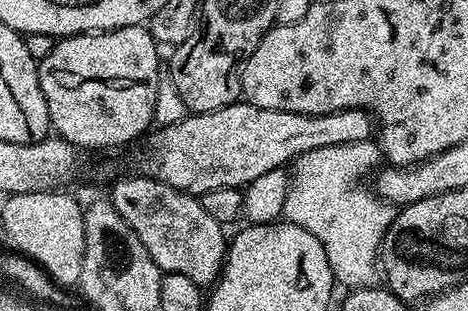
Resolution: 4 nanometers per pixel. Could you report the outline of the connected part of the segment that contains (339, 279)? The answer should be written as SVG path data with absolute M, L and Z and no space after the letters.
M371 139L360 143L340 143L336 147L320 147L292 162L292 176L289 178L282 217L296 227L304 227L304 231L312 231L312 235L320 239L320 247L324 247L324 255L328 255L328 267L332 267L332 275L339 286L365 287L375 280L378 248L382 246L388 227L394 222L396 209L367 186L366 190L362 186L362 176L370 168L373 170L381 166L383 161L382 149L377 140Z

